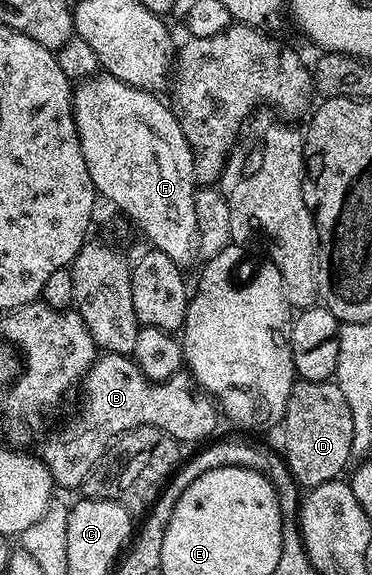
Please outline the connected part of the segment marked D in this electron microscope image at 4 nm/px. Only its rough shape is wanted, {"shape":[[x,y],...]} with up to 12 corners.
{"shape":[[296,380],[283,456],[310,489],[338,478],[353,417],[338,383]]}

